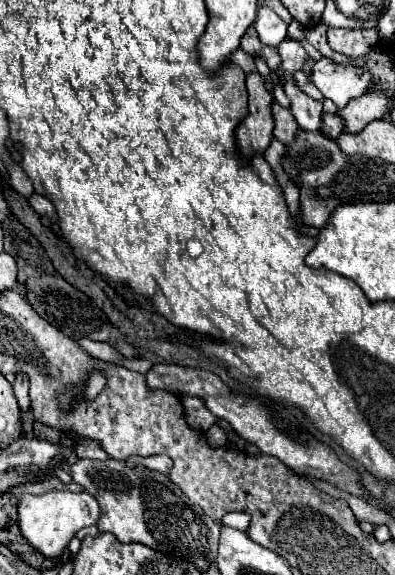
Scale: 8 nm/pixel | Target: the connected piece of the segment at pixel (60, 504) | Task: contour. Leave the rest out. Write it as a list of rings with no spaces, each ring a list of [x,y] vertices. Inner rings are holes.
[[[68,489],[48,491],[44,495],[24,495],[18,503],[18,525],[28,543],[44,557],[60,557],[76,531],[96,525],[100,519],[100,507],[88,493],[72,493]]]

